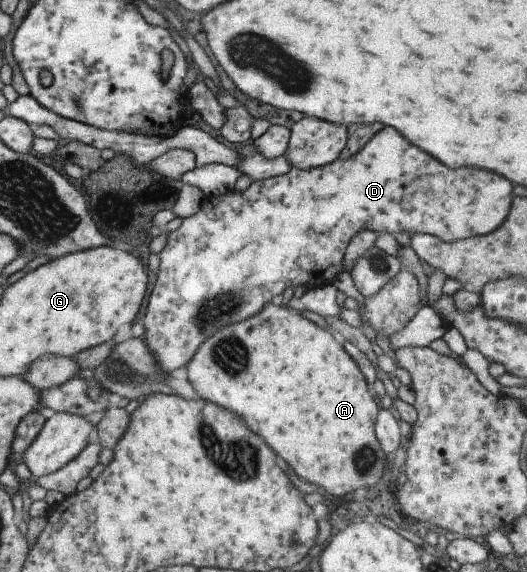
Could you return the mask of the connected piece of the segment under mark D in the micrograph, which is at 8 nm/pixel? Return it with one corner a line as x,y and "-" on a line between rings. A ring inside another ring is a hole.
383,127
379,133
375,133
375,135
371,137
371,141
367,141
367,145
363,145
363,147
351,157
341,160
337,158
327,165
316,168
299,169
291,166
283,175
251,181
247,189
241,193
229,190
217,197
204,197
201,200
200,208
197,210
197,213
183,218
181,225
168,233
165,245
158,253
159,269
156,273
153,289
149,295
147,307
145,307
145,313
143,313
142,324
144,331
141,339
144,340
147,349
151,352
161,372
165,373
172,369
181,368
191,359
191,356
196,352
199,344
208,335
216,332
216,329
220,327
241,321
245,319
245,317
260,312
263,305
269,302
276,302
285,287
292,287
294,289
298,285
303,285
316,288
317,286
324,286
331,283
335,276
343,269
342,261
348,241
351,239
351,236
360,229
374,231
379,234
389,233
391,236
404,230
419,232
422,234
435,235
437,239
444,242
451,241
451,239
460,240
461,237
467,238
467,235
471,235
471,233
469,233
469,221
465,221
465,217
469,217
469,215
465,215
465,213
469,213
469,211
467,211
467,203
473,205
477,199
479,199
479,203
481,203
483,193
485,193
487,199
489,199
489,197
491,197
491,201
501,199
501,201
505,201
505,205
507,205
507,201
509,201
509,197
511,197
511,185
509,185
509,181
505,181
505,177
499,177
499,175
495,175
495,173
481,171
481,169
469,169
469,167
465,167
465,169
449,171
445,165
441,165
439,161
435,161
431,155
427,155
427,153
419,151
417,147
409,145
393,127
-
403,179
405,179
405,181
413,181
413,183
415,183
413,189
411,189
409,185
403,187

